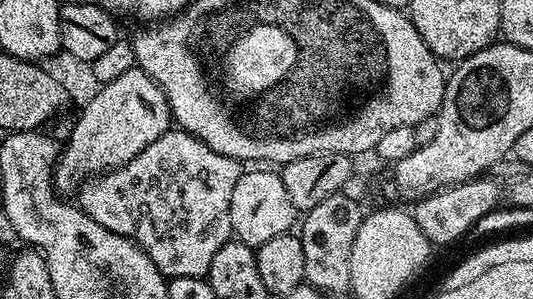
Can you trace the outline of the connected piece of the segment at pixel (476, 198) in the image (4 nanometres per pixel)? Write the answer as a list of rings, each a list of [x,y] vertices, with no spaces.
[[[488,175],[472,178],[471,181],[461,181],[458,185],[450,185],[437,189],[435,193],[420,198],[411,206],[412,218],[422,227],[422,235],[432,242],[433,246],[452,245],[459,237],[471,234],[475,230],[478,219],[482,219],[502,201],[502,185],[499,180]]]

